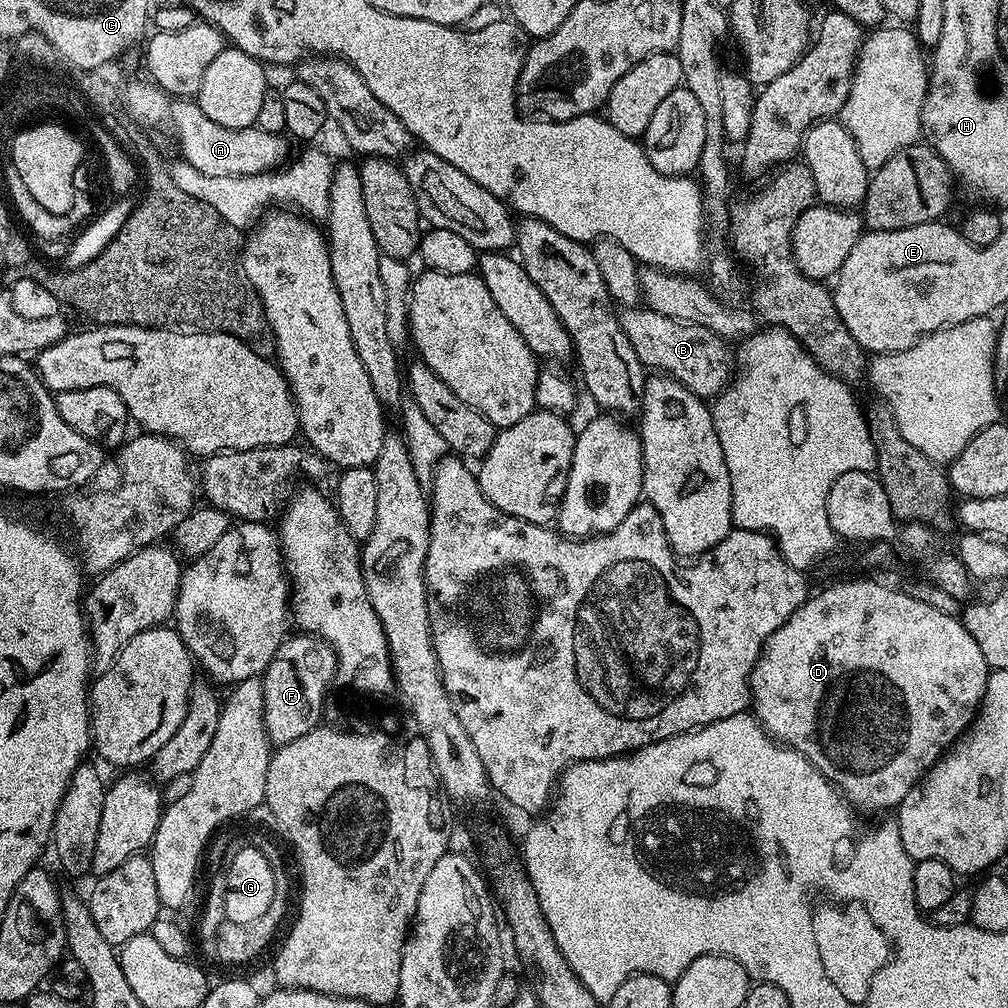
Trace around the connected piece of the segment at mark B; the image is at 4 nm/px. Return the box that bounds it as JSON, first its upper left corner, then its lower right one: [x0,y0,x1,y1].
[619,306,734,398]

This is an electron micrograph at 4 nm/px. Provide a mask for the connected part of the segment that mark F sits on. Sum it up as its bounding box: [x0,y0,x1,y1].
[262,634,336,745]

